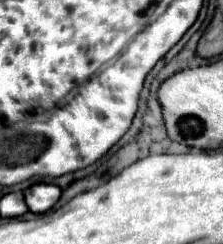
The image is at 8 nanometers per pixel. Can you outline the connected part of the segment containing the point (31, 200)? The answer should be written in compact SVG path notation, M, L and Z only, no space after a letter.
M35 183L29 189L25 189L27 207L33 213L47 213L57 203L59 197L61 197L61 189L51 183Z

